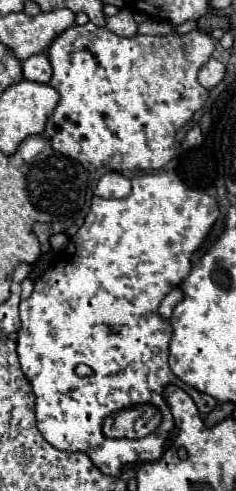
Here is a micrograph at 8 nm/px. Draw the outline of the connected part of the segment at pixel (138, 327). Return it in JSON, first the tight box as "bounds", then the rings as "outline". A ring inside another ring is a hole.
{"bounds":[18,173,220,475],"outline":[[[146,173],[132,179],[132,193],[126,199],[94,197],[84,225],[66,245],[66,255],[54,269],[48,269],[36,283],[28,299],[20,303],[22,325],[18,329],[18,361],[22,373],[30,381],[36,395],[38,431],[56,449],[82,451],[106,475],[118,475],[128,463],[156,461],[164,453],[166,437],[172,431],[172,413],[162,399],[166,385],[178,385],[198,405],[202,415],[216,407],[216,399],[196,391],[180,381],[168,367],[168,345],[172,325],[158,315],[160,301],[178,287],[192,269],[192,255],[206,241],[212,225],[220,215],[214,197],[200,189],[188,189],[174,173]],[[86,363],[94,369],[92,377],[78,377],[76,365]],[[150,403],[160,409],[162,425],[144,439],[108,439],[102,433],[102,423],[108,415]]]}

